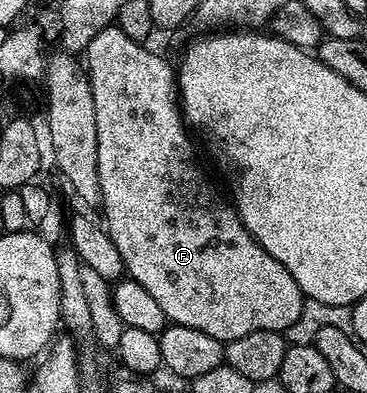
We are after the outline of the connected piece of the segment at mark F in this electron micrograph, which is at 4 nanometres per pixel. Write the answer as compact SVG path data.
M116 24L103 28L91 40L87 51L87 73L91 92L95 100L95 128L97 129L97 159L99 160L99 188L101 189L100 209L105 210L104 229L109 231L115 248L119 248L119 256L125 261L125 274L133 278L159 303L163 308L166 319L172 325L186 326L187 328L199 328L199 332L207 332L207 336L215 336L220 342L239 340L239 336L247 336L247 332L259 332L260 330L276 330L285 332L300 318L303 312L306 297L301 293L299 284L295 284L295 276L275 260L262 246L247 232L247 228L241 222L236 209L228 201L225 202L209 187L203 171L197 167L193 159L193 142L189 139L190 131L182 115L179 105L179 91L175 77L174 67L168 66L153 50L148 50L148 45L131 40L127 32L123 32Z

